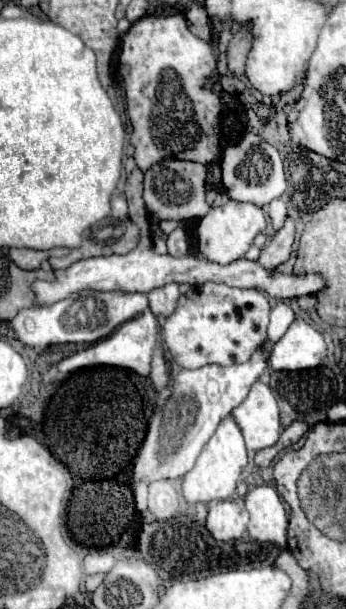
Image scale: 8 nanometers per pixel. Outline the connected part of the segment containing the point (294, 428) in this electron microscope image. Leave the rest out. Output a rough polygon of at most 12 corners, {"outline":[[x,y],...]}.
{"outline":[[293,421],[281,435],[277,451],[297,443],[305,433],[303,421]]}

